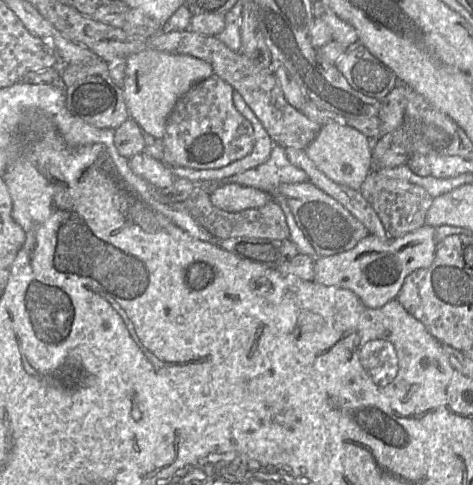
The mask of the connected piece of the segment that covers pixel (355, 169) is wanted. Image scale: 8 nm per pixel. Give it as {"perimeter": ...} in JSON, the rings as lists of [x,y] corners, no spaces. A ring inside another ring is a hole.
{"perimeter":[[[330,122],[322,125],[316,138],[305,150],[316,167],[328,178],[342,186],[359,190],[373,170],[372,144],[369,138],[346,122]]]}

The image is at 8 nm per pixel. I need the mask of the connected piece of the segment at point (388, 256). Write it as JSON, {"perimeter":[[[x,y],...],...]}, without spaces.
{"perimeter":[[[423,225],[399,238],[381,240],[368,234],[351,250],[326,257],[316,257],[314,273],[317,283],[353,291],[367,308],[380,308],[396,299],[406,277],[415,270],[429,267],[435,257],[435,228]]]}

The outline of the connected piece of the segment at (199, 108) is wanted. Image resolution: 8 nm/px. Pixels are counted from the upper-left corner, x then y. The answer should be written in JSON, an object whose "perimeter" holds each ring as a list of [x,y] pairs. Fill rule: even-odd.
{"perimeter":[[[216,75],[195,84],[175,104],[162,138],[164,154],[162,162],[169,167],[192,169],[216,169],[247,156],[254,146],[254,131],[251,123],[240,114],[233,103],[234,89]]]}

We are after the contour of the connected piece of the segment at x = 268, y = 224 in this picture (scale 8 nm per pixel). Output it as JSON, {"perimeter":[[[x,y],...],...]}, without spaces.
{"perimeter":[[[196,186],[183,203],[189,214],[217,239],[223,240],[238,237],[289,239],[290,230],[285,214],[275,200],[272,199],[258,208],[246,209],[241,212],[226,212],[212,204],[210,193],[201,186]]]}

